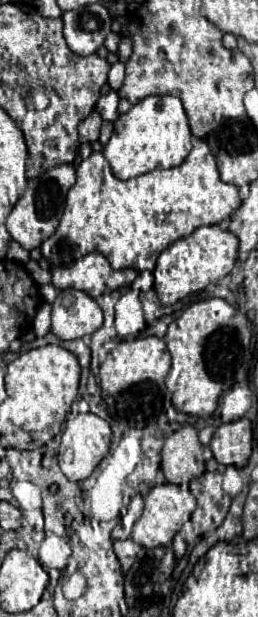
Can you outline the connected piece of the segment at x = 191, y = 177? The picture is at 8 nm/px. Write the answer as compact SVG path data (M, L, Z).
M195 139L189 157L171 169L155 169L145 175L133 177L129 181L117 179L102 152L93 151L89 159L83 159L77 167L77 181L67 193L67 203L57 231L43 241L41 253L43 259L55 267L67 267L73 259L81 259L93 251L105 255L115 269L135 269L135 271L153 271L159 253L163 253L171 243L189 235L201 225L217 225L221 219L227 219L239 207L239 189L223 183L215 167L215 157L211 155L203 139Z

